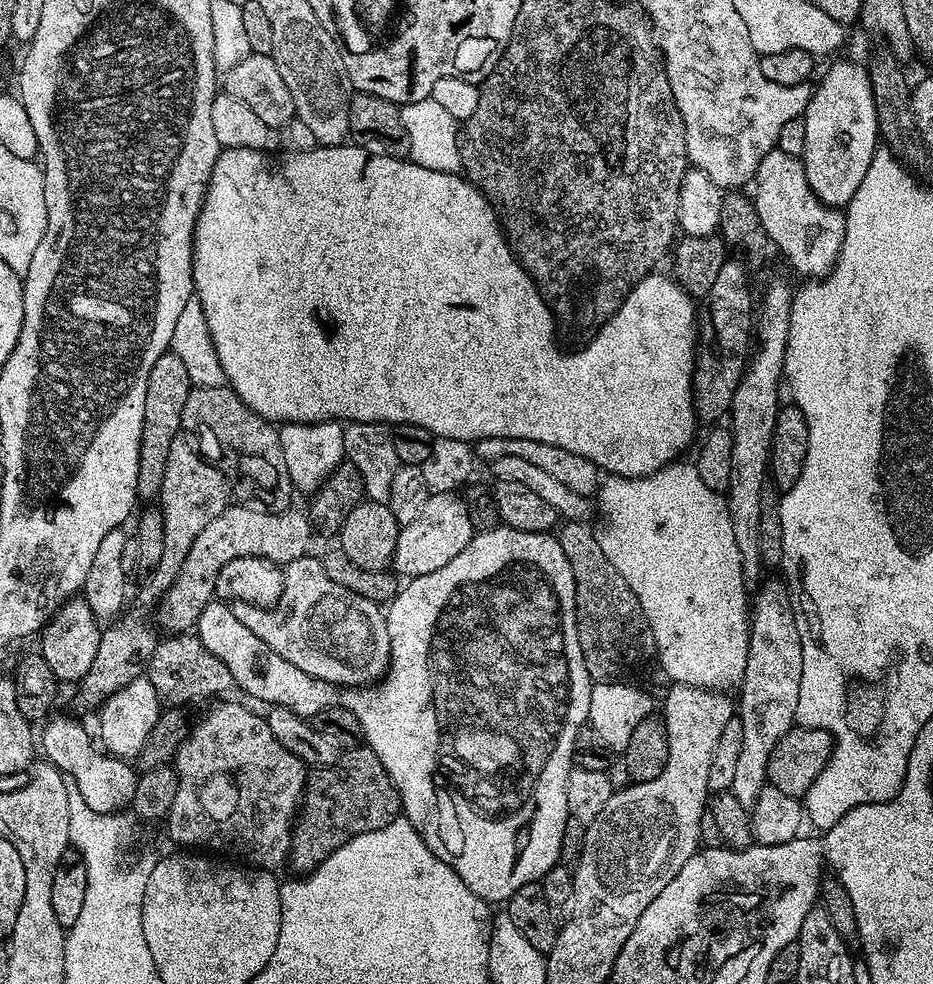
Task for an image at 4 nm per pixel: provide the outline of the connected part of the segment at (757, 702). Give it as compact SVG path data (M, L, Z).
M783 579L768 580L760 588L760 593L750 604L749 652L746 658L744 676L738 685L738 719L742 722L742 750L738 750L738 763L734 766L734 782L731 791L734 798L744 808L752 809L758 794L762 794L764 785L768 783L768 762L770 750L796 724L798 710L798 686L802 682L802 642L798 638L798 626L794 622L792 609L792 593Z

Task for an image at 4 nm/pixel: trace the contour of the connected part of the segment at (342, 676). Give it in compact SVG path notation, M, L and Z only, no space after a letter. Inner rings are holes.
M305 554L294 562L283 565L284 585L282 594L275 604L264 607L252 604L249 600L239 598L231 601L230 607L234 618L252 631L274 654L286 658L286 662L294 662L302 674L310 674L322 682L335 684L340 688L358 688L372 686L387 673L388 661L392 659L390 650L390 634L388 622L381 605L370 602L370 598L362 598L358 594L350 594L338 582L333 582L326 575L323 559L319 555Z

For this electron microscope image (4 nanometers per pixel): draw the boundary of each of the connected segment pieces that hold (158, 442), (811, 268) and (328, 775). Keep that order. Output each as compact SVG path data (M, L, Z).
M171 350L162 353L158 362L154 362L154 370L150 370L150 378L146 382L146 414L142 418L142 442L138 454L136 495L141 501L155 501L152 499L163 490L164 479L169 479L168 462L174 455L172 447L176 444L176 435L182 432L182 406L192 387L185 363Z
M774 150L762 158L754 181L756 213L769 241L788 259L800 278L823 278L836 266L844 241L844 212L830 208L810 190L804 165L797 157Z
M367 746L350 748L341 751L338 762L329 768L317 768L309 771L304 786L302 807L297 811L292 829L292 849L288 851L287 863L292 864L293 873L307 874L315 870L334 850L341 848L346 842L353 840L358 834L366 834L370 830L378 830L401 815L400 795L386 774L386 766L378 762L378 754Z

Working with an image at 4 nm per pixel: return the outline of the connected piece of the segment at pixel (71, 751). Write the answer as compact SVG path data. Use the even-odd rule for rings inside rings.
M55 716L43 725L44 733L41 736L39 733L38 736L39 747L40 744L44 747L43 755L48 763L63 772L67 779L74 781L78 786L78 794L82 794L82 802L86 802L90 810L110 816L119 813L119 808L127 809L134 798L138 775L135 767L129 761L110 756L101 750L93 733L91 736L78 721L71 720L68 716Z

